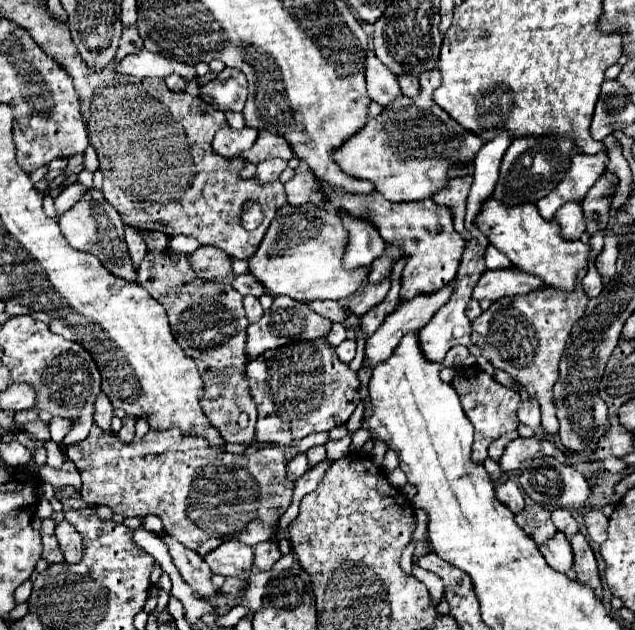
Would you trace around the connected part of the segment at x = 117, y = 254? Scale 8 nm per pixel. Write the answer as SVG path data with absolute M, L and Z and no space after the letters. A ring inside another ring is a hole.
M88 190L84 194L84 198L70 208L68 212L64 212L58 220L62 234L66 236L66 240L70 242L72 248L84 250L84 252L92 252L94 256L100 258L100 262L118 278L124 278L128 282L136 282L136 268L132 268L132 260L128 256L128 246L124 244L124 226L122 226L122 218L120 214L114 210L114 206L110 206L106 202L106 198L102 196L100 190Z

